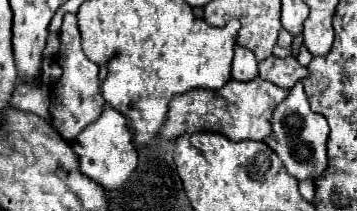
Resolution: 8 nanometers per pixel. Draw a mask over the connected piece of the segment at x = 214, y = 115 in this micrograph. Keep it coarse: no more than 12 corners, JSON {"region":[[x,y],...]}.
{"region":[[259,76],[169,102],[157,140],[261,140],[287,94]]}

